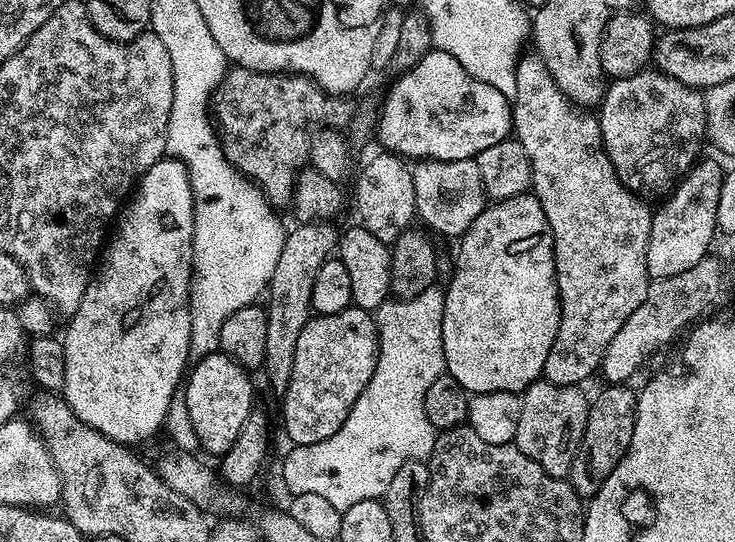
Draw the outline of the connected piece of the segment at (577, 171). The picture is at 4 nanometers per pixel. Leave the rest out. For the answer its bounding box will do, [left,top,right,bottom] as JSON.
[510,54,653,386]

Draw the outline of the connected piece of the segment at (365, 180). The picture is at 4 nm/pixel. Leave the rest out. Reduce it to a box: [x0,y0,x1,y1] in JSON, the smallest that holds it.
[356,150,417,245]

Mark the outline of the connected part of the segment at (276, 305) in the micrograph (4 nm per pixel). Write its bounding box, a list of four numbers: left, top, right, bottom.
[262,222,338,397]

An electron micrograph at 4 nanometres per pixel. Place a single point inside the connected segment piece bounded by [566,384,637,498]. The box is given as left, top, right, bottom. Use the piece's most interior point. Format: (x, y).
(610, 419)

